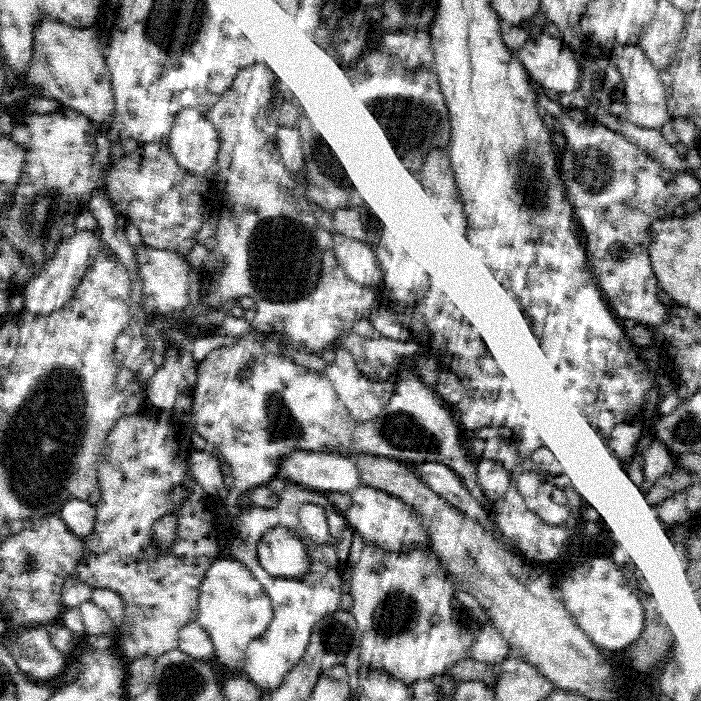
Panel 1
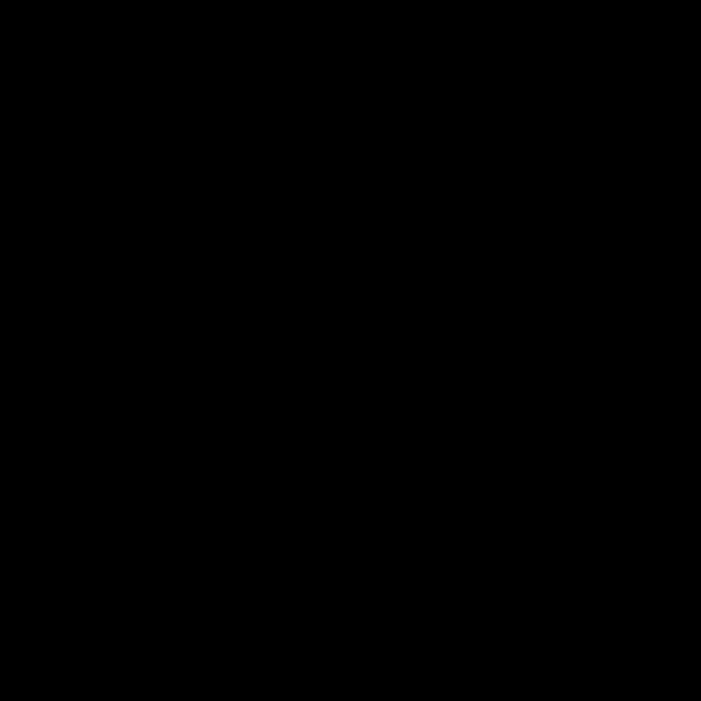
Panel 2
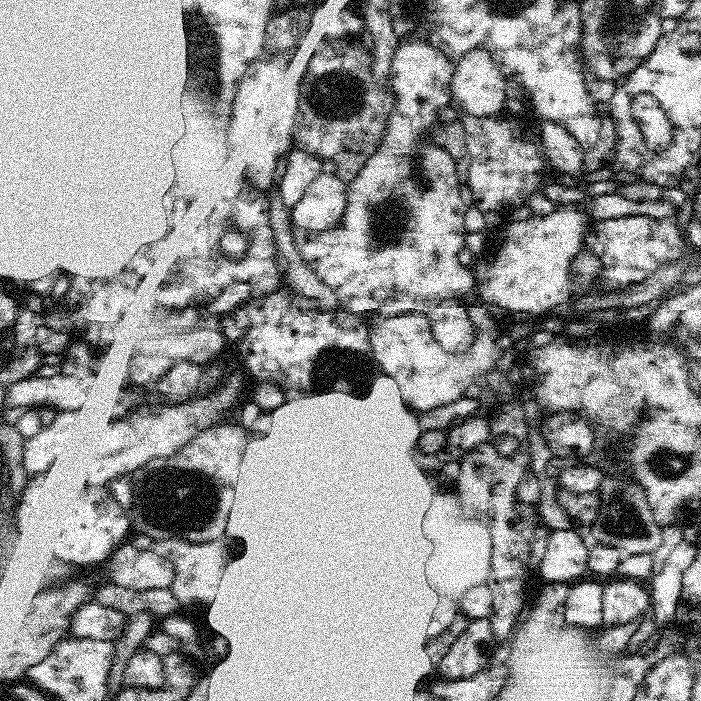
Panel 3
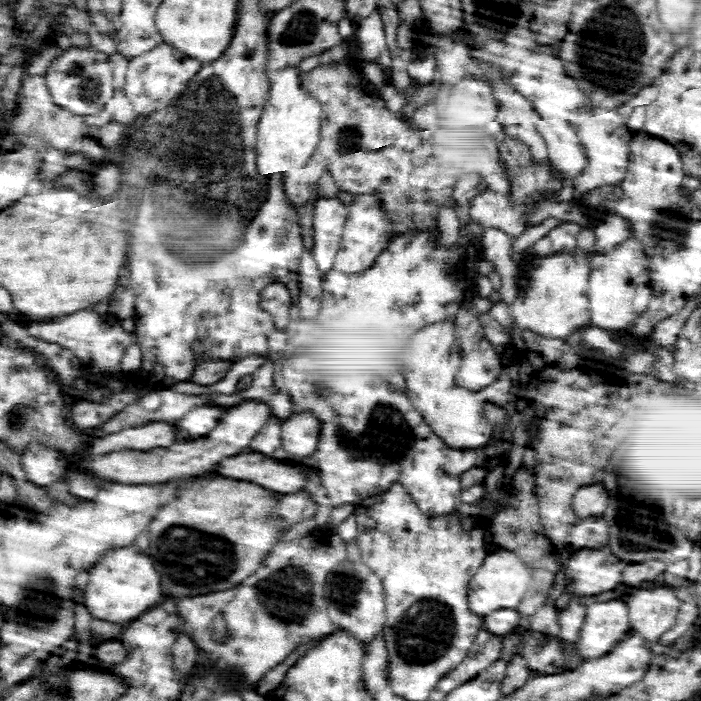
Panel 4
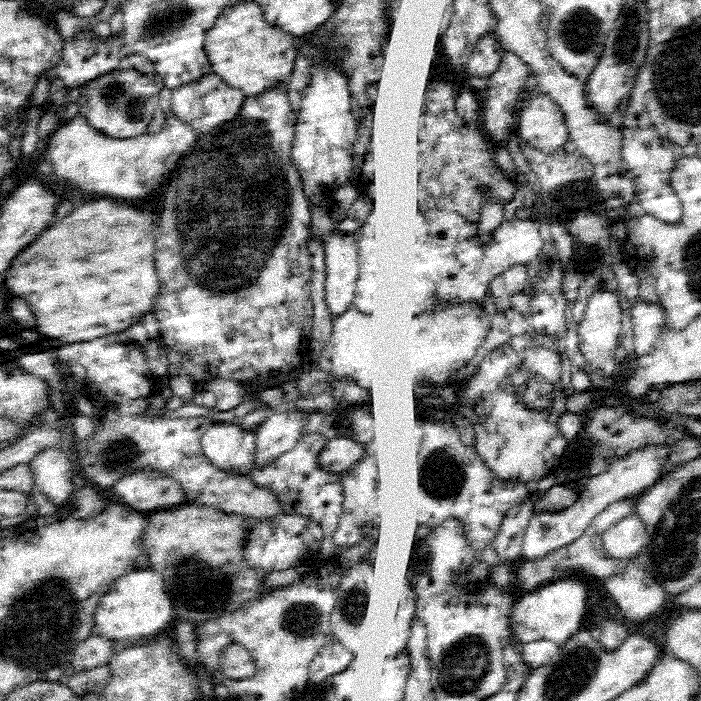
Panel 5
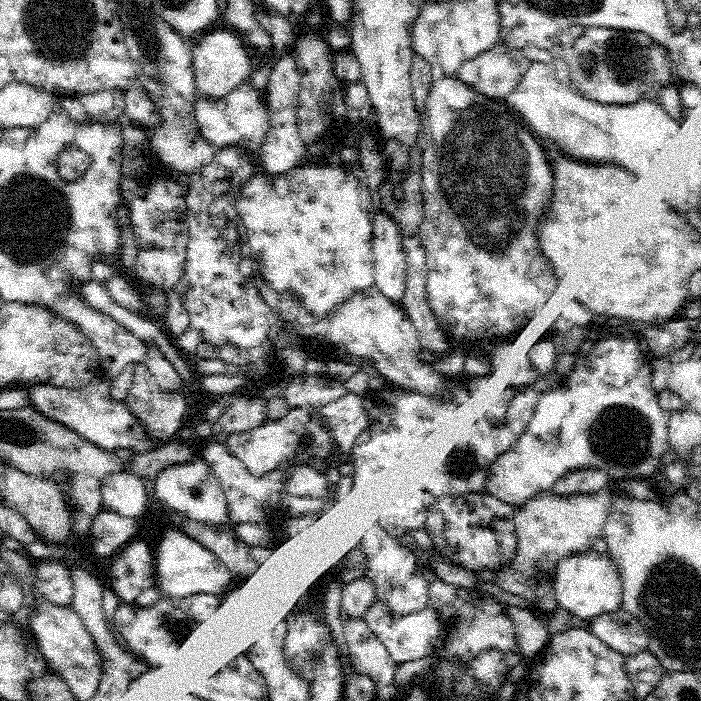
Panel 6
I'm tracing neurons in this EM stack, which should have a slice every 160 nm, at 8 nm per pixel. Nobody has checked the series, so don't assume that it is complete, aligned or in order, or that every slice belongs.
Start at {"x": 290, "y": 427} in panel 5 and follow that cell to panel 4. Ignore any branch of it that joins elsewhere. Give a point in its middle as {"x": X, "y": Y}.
{"x": 189, "y": 459}

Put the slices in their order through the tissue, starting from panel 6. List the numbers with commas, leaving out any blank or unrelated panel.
6, 5, 4, 3, 1

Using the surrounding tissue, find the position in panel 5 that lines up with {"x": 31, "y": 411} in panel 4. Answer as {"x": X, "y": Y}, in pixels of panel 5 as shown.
{"x": 49, "y": 437}

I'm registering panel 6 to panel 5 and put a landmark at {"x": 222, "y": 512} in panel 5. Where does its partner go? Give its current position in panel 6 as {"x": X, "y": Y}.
{"x": 515, "y": 494}

